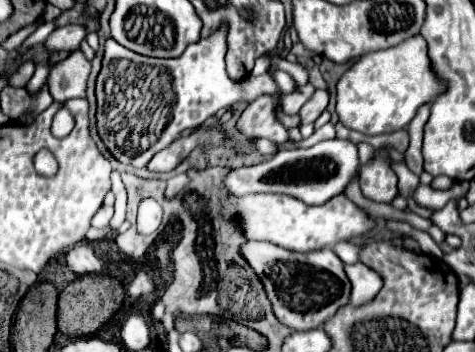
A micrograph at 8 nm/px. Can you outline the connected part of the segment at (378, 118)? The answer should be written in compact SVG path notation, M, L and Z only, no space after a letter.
M417 35L393 49L373 51L359 57L337 83L339 121L363 135L381 135L405 129L417 115L417 109L445 93L447 85L433 73L427 55L427 41Z

